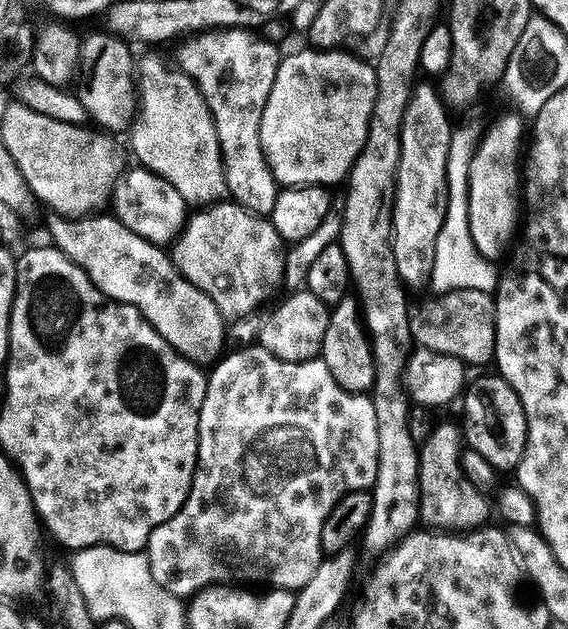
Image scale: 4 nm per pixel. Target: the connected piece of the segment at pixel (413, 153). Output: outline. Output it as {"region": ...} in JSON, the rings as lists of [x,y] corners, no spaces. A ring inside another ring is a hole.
{"region":[[[419,82],[410,93],[410,100],[404,113],[402,132],[400,133],[400,161],[398,162],[398,183],[394,186],[394,233],[390,237],[392,253],[396,261],[398,276],[407,288],[426,287],[430,282],[432,261],[436,257],[436,237],[440,225],[444,225],[444,213],[448,205],[448,185],[446,184],[446,166],[450,148],[452,122],[446,116],[447,104],[437,90],[428,84]]]}

